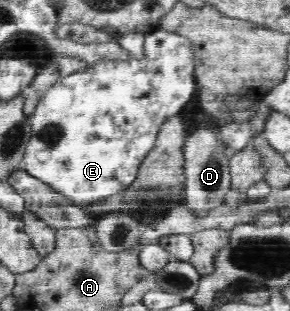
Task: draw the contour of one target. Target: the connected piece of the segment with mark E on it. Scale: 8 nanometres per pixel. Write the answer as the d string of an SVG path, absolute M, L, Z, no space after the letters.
M157 27L153 31L145 34L143 48L143 58L134 58L129 53L126 53L123 57L99 57L94 64L88 65L86 69L64 76L64 78L58 80L54 86L51 86L44 93L35 111L30 116L32 136L30 136L30 140L28 140L25 146L23 156L25 169L32 176L43 180L55 191L66 195L73 203L77 203L79 206L90 208L90 202L97 202L98 200L109 198L112 194L122 192L126 187L130 186L132 181L137 177L137 172L141 167L142 161L149 155L149 152L153 150L154 145L157 143L162 125L168 119L172 119L173 116L179 115L184 110L188 110L184 108L188 106L188 102L192 102L191 98L196 96L196 90L199 89L195 69L197 66L197 51L190 37Z

